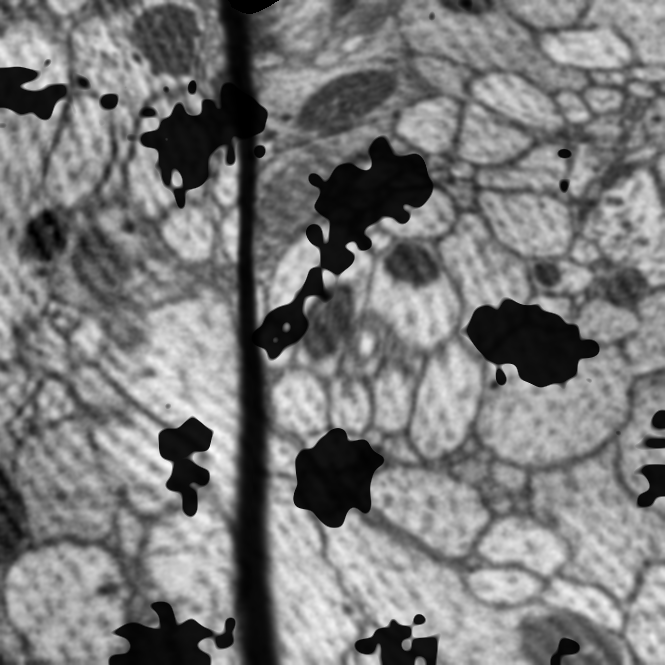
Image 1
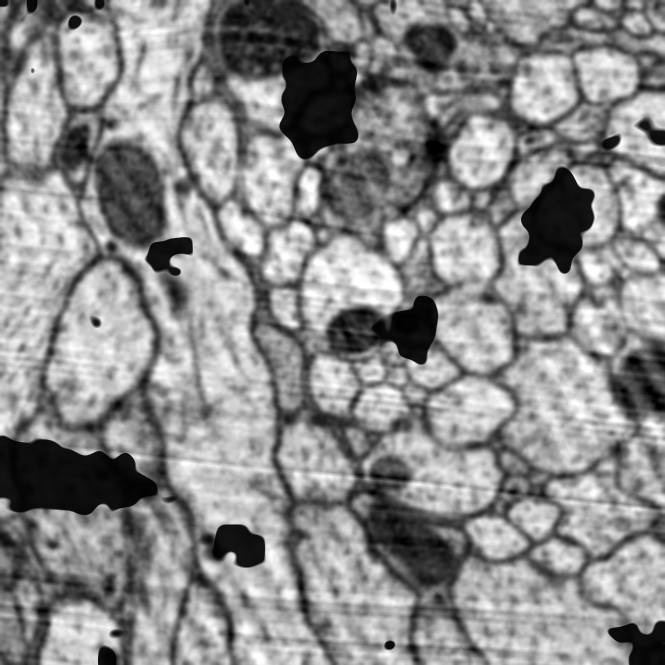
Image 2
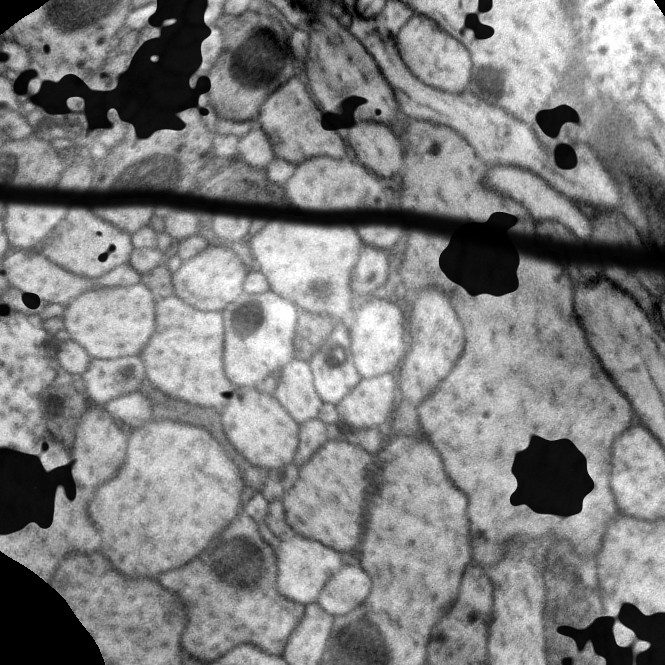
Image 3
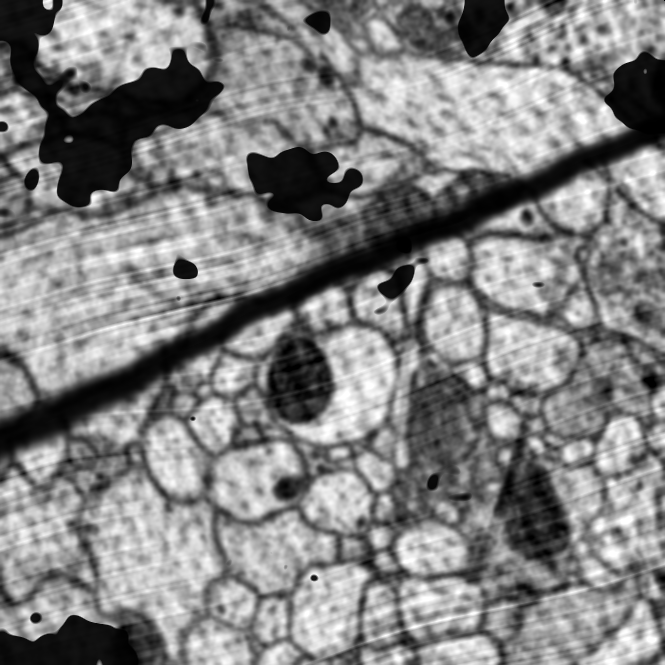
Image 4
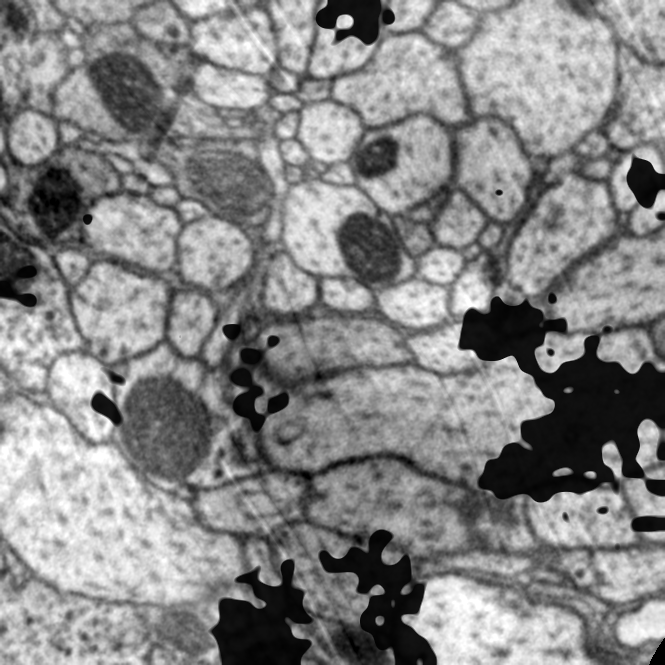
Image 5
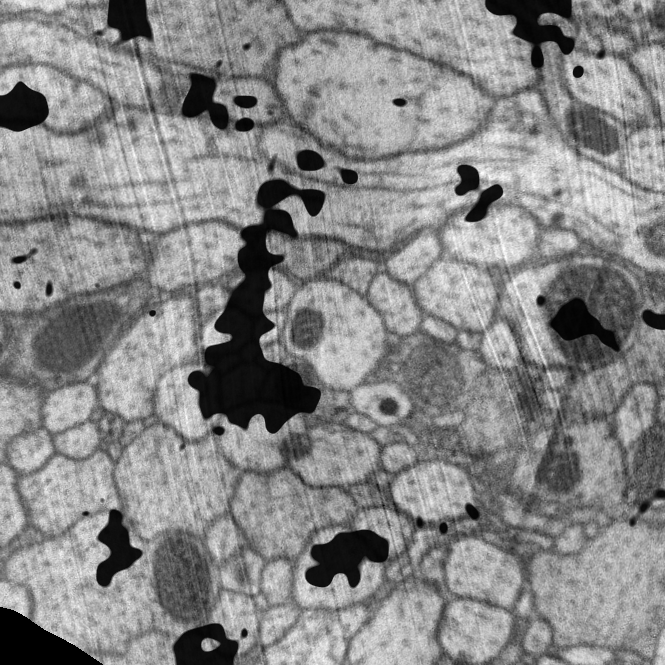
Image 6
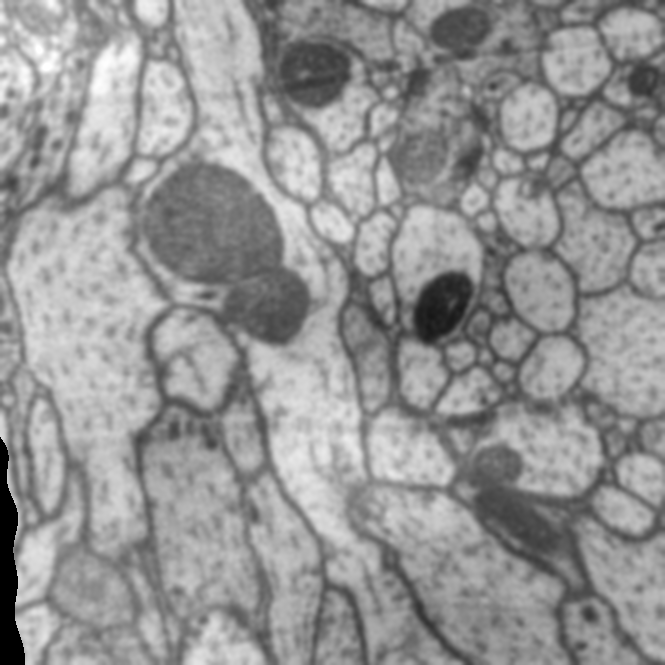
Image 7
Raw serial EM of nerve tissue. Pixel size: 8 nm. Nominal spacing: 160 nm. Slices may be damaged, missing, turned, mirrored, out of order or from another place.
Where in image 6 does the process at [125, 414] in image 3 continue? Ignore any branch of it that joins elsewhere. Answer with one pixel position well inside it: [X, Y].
[222, 539]

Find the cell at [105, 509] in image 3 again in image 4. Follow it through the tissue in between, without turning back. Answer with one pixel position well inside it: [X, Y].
[154, 558]

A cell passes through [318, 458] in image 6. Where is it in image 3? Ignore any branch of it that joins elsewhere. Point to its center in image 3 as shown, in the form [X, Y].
[210, 282]

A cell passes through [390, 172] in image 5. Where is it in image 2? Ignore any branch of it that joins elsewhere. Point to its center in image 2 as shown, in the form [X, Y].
[477, 334]

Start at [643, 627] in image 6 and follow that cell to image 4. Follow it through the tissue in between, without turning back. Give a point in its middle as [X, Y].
[568, 623]

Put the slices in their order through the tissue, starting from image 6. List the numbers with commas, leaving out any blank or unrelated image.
6, 2, 7, 4, 5, 1, 3

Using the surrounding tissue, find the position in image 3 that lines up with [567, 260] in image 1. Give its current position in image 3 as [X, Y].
[99, 369]

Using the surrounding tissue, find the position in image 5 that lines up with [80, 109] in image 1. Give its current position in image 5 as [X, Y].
[60, 384]

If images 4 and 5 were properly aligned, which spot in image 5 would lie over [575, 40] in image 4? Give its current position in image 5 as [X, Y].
[41, 617]

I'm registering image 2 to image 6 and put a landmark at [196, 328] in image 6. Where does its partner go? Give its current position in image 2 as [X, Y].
[380, 442]

